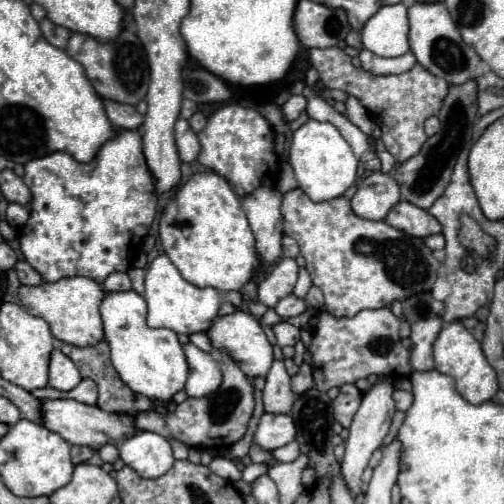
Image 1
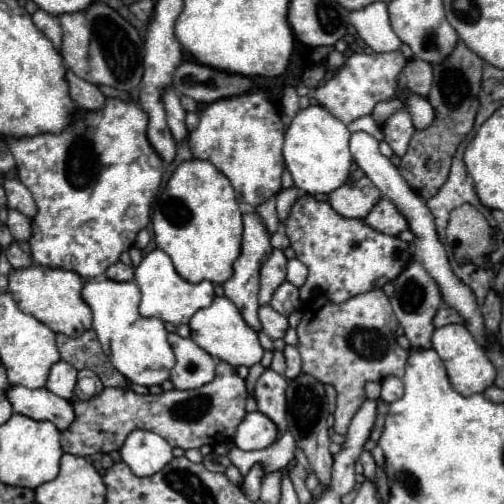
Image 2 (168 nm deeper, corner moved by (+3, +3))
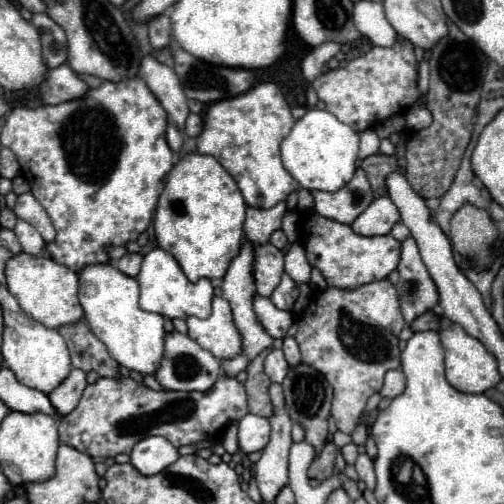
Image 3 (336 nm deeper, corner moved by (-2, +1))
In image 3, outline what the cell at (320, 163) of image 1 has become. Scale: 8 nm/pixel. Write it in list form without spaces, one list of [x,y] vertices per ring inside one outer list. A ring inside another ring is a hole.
[[[320,108],[307,109],[282,142],[282,164],[302,188],[334,192],[346,186],[354,176],[358,146],[360,134],[340,122],[334,114]]]

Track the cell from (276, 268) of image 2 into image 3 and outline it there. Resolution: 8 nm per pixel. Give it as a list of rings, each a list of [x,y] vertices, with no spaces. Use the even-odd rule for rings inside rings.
[[[262,244],[256,248],[254,260],[254,280],[256,292],[260,296],[270,296],[274,288],[280,284],[284,274],[284,254],[282,250],[274,248],[272,244]]]

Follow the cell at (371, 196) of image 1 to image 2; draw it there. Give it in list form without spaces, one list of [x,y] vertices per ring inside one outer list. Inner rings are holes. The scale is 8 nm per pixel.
[[[363,176],[357,182],[343,184],[341,188],[333,190],[327,196],[327,202],[337,214],[345,218],[365,218],[369,210],[379,202],[379,198],[381,198],[379,190],[367,176]]]

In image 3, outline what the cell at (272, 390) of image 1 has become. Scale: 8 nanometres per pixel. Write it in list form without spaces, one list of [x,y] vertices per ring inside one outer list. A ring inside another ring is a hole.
[[[270,384],[270,400],[274,406],[274,414],[268,418],[272,434],[268,446],[262,450],[262,458],[254,464],[254,476],[266,502],[274,502],[278,490],[288,484],[288,452],[292,446],[292,420],[286,412],[284,390],[280,384]]]

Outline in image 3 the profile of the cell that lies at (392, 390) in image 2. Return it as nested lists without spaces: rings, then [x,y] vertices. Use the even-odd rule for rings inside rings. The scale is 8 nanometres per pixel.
[[[390,370],[386,374],[386,380],[384,380],[384,386],[380,390],[380,394],[384,398],[396,398],[398,394],[402,394],[402,390],[406,388],[406,376],[402,370]]]

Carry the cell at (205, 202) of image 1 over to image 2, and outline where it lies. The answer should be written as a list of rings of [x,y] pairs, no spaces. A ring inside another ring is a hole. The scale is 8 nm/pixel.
[[[185,160],[175,168],[165,190],[159,194],[155,202],[151,224],[153,224],[157,246],[171,256],[175,270],[187,282],[197,284],[197,282],[209,280],[209,282],[223,284],[233,274],[233,262],[237,260],[241,252],[241,232],[243,232],[241,210],[235,198],[235,190],[229,184],[229,178],[217,168],[213,168],[209,160]]]

